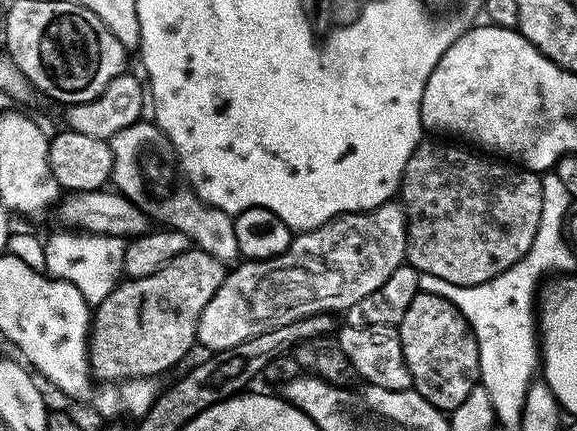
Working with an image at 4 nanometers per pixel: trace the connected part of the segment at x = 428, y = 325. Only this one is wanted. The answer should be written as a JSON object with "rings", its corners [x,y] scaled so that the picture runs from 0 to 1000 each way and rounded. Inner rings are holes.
{"rings":[[[724,677],[721,691],[705,710],[705,729],[698,729],[692,754],[695,800],[698,803],[698,831],[705,840],[705,858],[712,858],[716,900],[747,942],[763,947],[766,956],[778,961],[794,947],[816,914],[816,905],[828,898],[834,861],[830,858],[830,803],[809,738],[776,696],[761,682],[745,677]]]}

